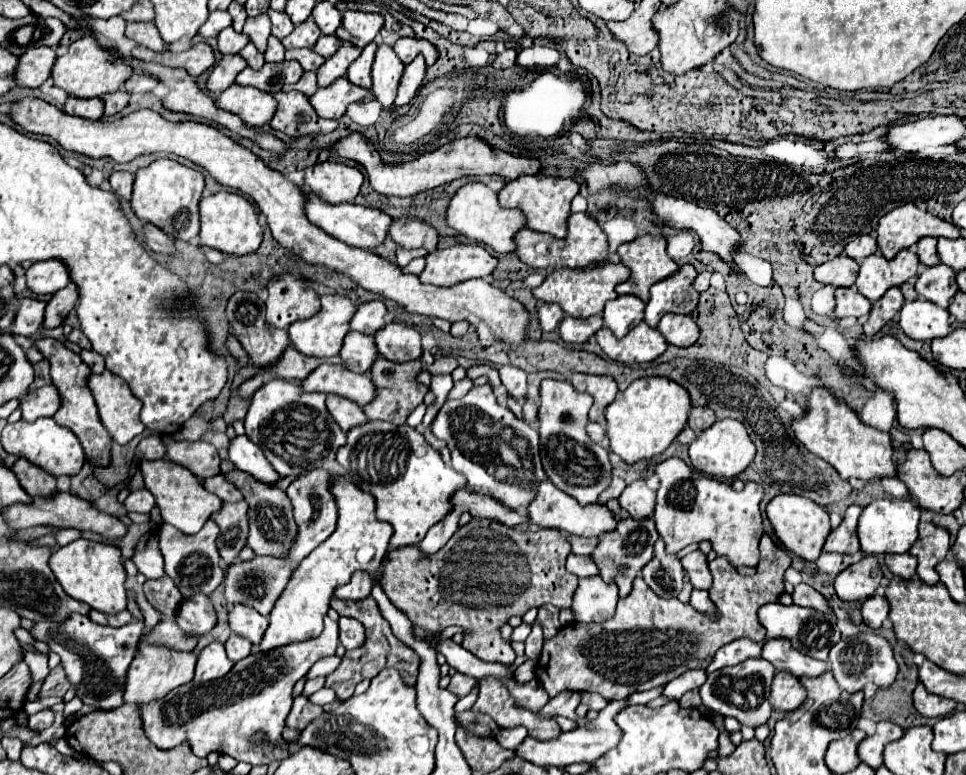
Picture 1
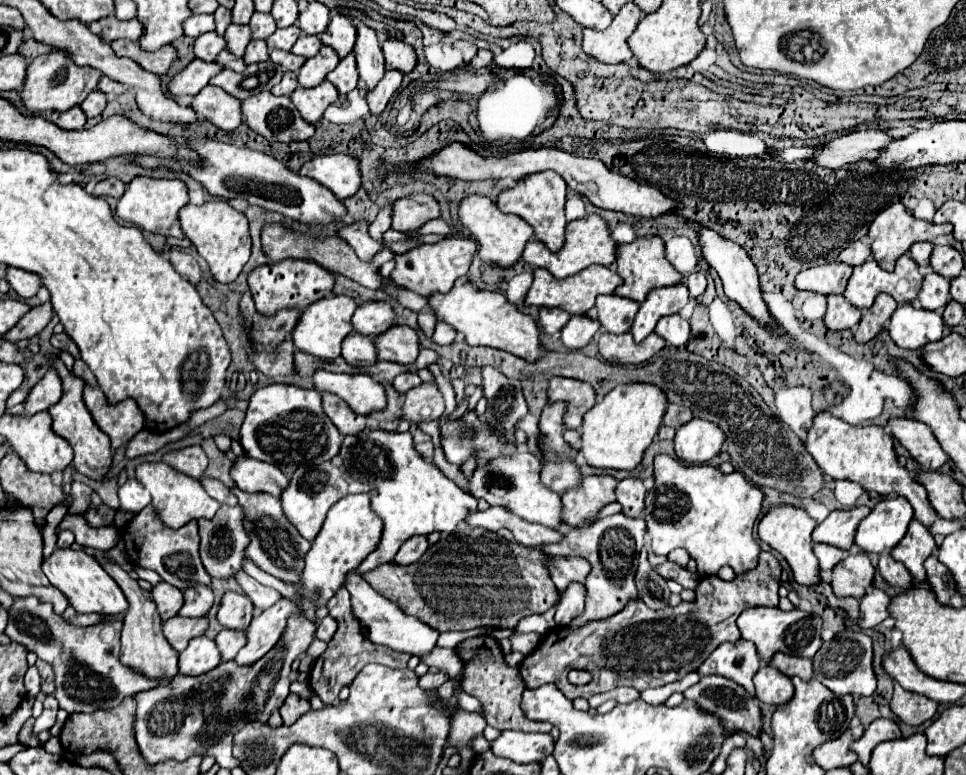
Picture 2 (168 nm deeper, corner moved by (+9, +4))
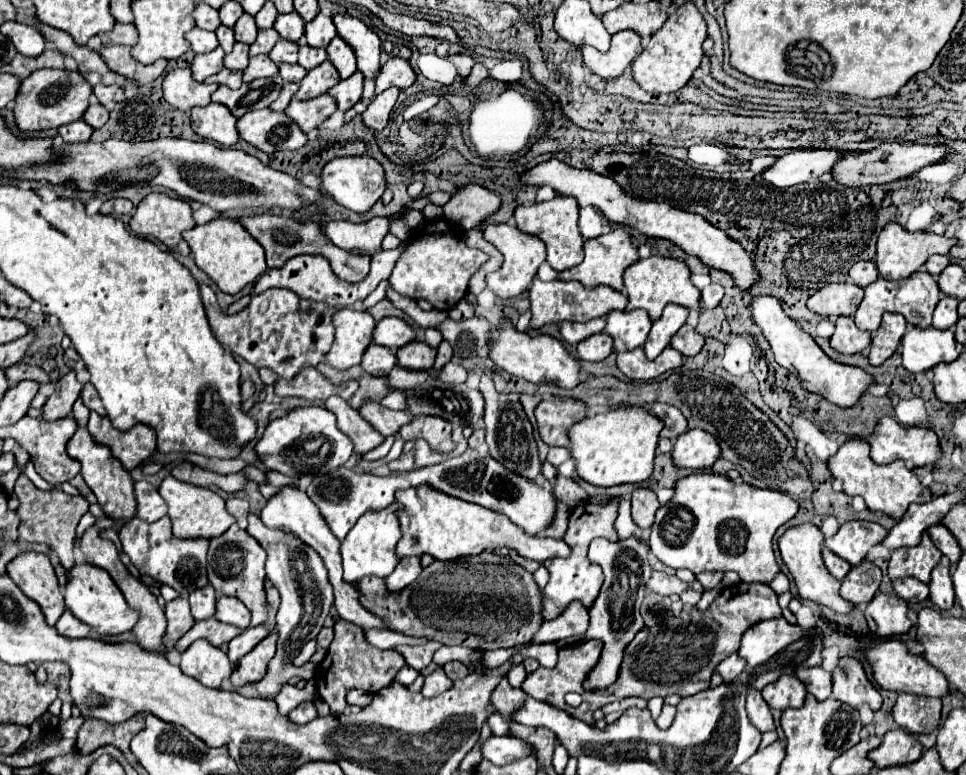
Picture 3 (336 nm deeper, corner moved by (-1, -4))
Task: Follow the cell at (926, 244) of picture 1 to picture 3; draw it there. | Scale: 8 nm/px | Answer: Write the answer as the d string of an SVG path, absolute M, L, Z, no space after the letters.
M930 256L930 260L924 264L924 268L934 276L938 278L940 272L950 264L950 258L948 256Z

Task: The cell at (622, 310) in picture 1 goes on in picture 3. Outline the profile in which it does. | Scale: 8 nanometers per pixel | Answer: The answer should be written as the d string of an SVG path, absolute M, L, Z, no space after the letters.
M614 310L606 316L606 328L612 338L620 338L628 344L628 350L640 348L646 342L646 336L650 332L652 320L644 310Z

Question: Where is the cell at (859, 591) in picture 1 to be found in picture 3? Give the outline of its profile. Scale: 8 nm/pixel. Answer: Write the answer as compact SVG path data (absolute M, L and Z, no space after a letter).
M862 562L854 566L842 580L840 596L852 602L854 606L866 606L878 592L880 578L882 578L882 570L876 564Z

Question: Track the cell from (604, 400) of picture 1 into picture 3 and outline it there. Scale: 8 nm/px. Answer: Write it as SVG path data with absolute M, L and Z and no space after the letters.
M544 396L534 410L538 432L548 446L568 446L568 428L586 416L586 406L578 400L560 400Z

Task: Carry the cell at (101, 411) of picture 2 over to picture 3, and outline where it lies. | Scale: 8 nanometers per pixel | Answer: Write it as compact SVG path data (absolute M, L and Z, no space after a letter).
M96 412L90 414L88 430L96 444L110 448L112 456L126 466L126 470L134 470L144 460L152 458L156 452L156 432L144 424L134 426L130 432L114 430L108 418L98 416Z

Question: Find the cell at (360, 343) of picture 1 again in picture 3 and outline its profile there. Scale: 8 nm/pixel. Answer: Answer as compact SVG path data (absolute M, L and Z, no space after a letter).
M370 344L370 348L364 352L360 366L372 376L388 376L394 364L396 364L396 354L390 348Z

